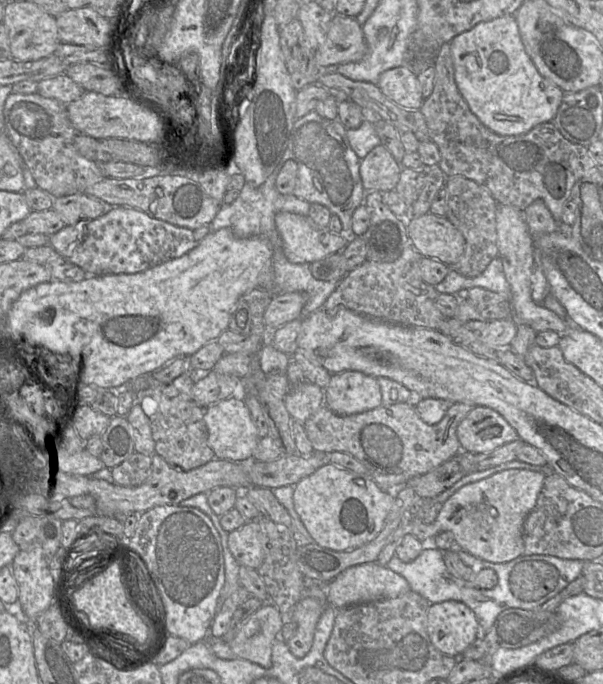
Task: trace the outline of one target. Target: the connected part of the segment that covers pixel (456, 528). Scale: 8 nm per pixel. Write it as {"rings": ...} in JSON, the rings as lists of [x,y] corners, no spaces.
{"rings":[[[527,469],[504,470],[504,471],[495,473],[485,479],[479,480],[477,482],[469,483],[469,484],[466,484],[465,486],[461,487],[459,490],[457,490],[452,496],[450,496],[442,504],[440,511],[438,513],[438,516],[433,523],[425,524],[423,522],[423,520],[413,517],[416,515],[409,515],[408,510],[407,510],[407,513],[404,517],[404,521],[401,524],[404,525],[405,533],[406,533],[406,528],[408,528],[408,531],[410,533],[412,533],[414,536],[416,536],[420,541],[422,541],[424,543],[429,543],[429,541],[431,539],[433,539],[437,534],[439,534],[441,532],[452,532],[454,535],[456,547],[462,549],[462,550],[465,550],[468,553],[470,553],[470,554],[472,554],[482,560],[486,560],[489,562],[493,562],[493,563],[509,562],[509,561],[523,555],[523,553],[524,553],[524,539],[523,539],[524,522],[525,522],[526,517],[528,516],[528,514],[533,510],[533,508],[536,505],[537,498],[538,498],[538,495],[542,489],[545,477],[546,477],[546,475],[542,472],[529,471]]]}

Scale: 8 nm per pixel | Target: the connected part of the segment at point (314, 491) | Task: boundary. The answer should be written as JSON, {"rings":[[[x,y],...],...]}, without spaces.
{"rings":[[[327,463],[294,486],[293,505],[310,536],[318,545],[345,551],[372,541],[384,527],[394,503],[394,492],[387,492],[365,474]]]}

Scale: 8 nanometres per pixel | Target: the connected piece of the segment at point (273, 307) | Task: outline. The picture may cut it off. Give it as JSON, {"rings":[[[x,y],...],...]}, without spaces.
{"rings":[[[274,293],[264,312],[264,323],[268,330],[274,330],[302,317],[306,303],[304,293]]]}

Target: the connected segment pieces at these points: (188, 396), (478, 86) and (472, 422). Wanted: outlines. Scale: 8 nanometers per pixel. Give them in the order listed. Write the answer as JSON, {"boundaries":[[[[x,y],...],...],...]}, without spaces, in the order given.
{"boundaries":[[[[188,371],[169,384],[135,392],[135,403],[141,406],[150,420],[155,453],[183,471],[200,467],[215,458],[214,451],[208,445],[208,429],[204,421],[206,408],[197,405],[192,397],[194,382],[193,373]]],[[[514,15],[480,22],[454,37],[449,45],[456,85],[472,113],[488,129],[500,136],[523,135],[538,124],[554,119],[565,93],[539,73],[525,50]]],[[[475,406],[459,423],[457,437],[462,451],[490,453],[518,439],[515,429],[492,408]]]]}

